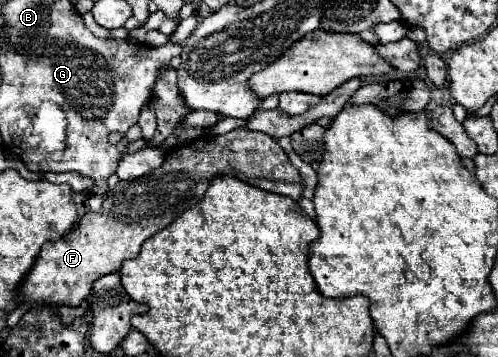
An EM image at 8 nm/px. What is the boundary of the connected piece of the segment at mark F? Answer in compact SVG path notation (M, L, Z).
M237 128L221 136L203 136L193 142L179 144L167 152L163 166L155 172L131 182L119 182L105 194L99 212L85 214L79 226L67 232L61 240L47 242L19 288L19 300L29 304L45 302L79 306L91 292L91 284L97 278L117 272L123 260L137 258L139 248L147 238L171 224L185 208L193 208L217 174L235 176L261 190L289 196L295 202L303 192L299 172L279 148L277 140L263 132Z

